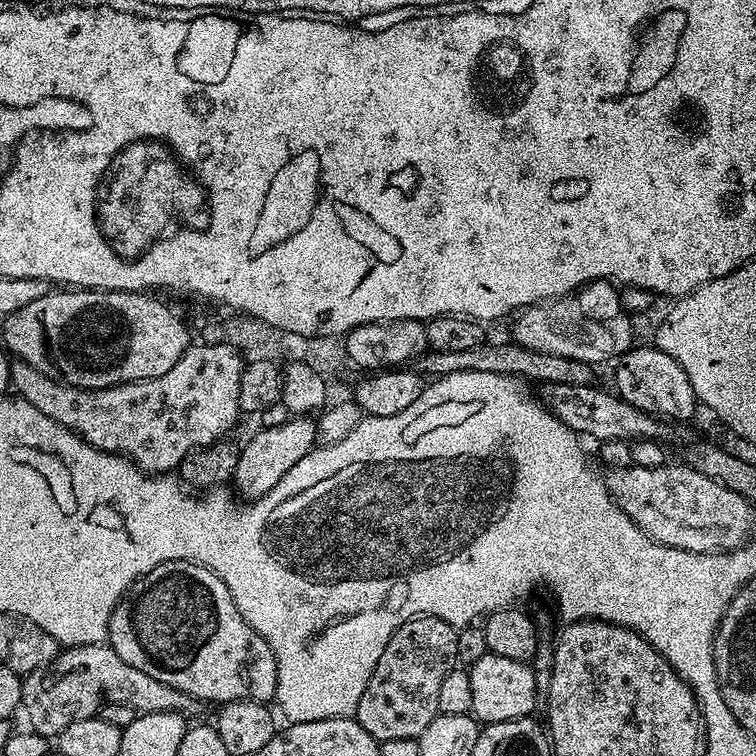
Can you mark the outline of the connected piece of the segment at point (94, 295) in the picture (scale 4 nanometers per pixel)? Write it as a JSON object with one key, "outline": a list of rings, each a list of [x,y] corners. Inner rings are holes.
{"outline":[[[51,290],[45,297],[6,316],[3,347],[15,359],[34,366],[34,370],[55,374],[70,388],[109,388],[115,384],[158,378],[158,374],[166,374],[188,349],[190,328],[152,296],[155,295],[144,292]]]}

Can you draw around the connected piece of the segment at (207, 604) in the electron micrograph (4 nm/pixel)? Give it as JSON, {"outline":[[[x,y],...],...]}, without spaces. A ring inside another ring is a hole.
{"outline":[[[168,560],[164,564],[154,566],[154,570],[150,570],[144,576],[141,576],[110,614],[107,643],[112,645],[112,649],[118,654],[118,658],[122,658],[122,662],[130,662],[130,666],[136,667],[137,670],[143,670],[145,674],[150,674],[150,678],[158,678],[158,682],[166,682],[166,686],[174,686],[174,690],[182,690],[187,696],[191,696],[197,701],[216,700],[217,705],[229,704],[232,700],[268,702],[276,694],[278,672],[276,670],[276,659],[270,650],[270,646],[244,621],[230,590],[226,586],[226,582],[222,582],[222,578],[218,578],[218,574],[214,574],[211,568],[195,564],[192,560]]]}

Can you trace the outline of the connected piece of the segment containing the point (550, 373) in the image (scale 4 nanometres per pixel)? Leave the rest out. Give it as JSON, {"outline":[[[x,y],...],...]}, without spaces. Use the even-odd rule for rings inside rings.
{"outline":[[[485,342],[478,346],[470,346],[470,350],[446,350],[445,352],[425,350],[422,355],[416,357],[414,368],[415,371],[428,378],[449,376],[455,372],[477,372],[478,374],[515,376],[525,382],[531,382],[533,385],[541,384],[541,386],[549,384],[586,386],[593,383],[593,365],[574,358],[562,358],[558,354],[542,354],[542,350],[530,350],[515,342],[507,343],[491,344],[491,342]]]}

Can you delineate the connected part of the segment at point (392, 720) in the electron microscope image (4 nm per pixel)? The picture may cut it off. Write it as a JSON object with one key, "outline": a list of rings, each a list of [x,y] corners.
{"outline":[[[415,616],[412,620],[407,620],[392,635],[390,642],[386,642],[386,650],[382,650],[382,658],[378,658],[378,666],[374,666],[374,674],[370,674],[370,682],[366,682],[366,690],[362,690],[362,698],[358,702],[358,710],[354,717],[362,726],[362,730],[366,730],[366,734],[370,734],[378,742],[383,742],[390,738],[415,740],[424,733],[426,726],[430,726],[430,722],[434,722],[436,716],[441,715],[440,707],[438,706],[438,689],[442,686],[442,678],[446,678],[446,674],[457,663],[456,651],[458,650],[458,638],[456,637],[456,633],[457,629],[442,618],[438,618],[437,616]]]}

